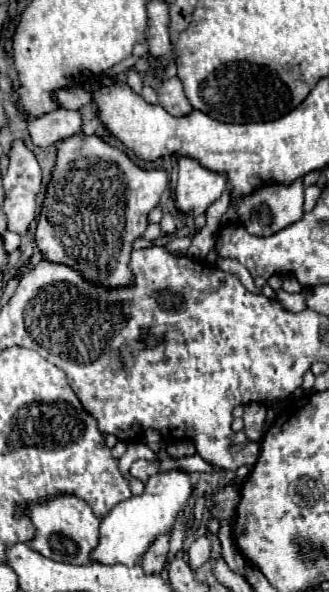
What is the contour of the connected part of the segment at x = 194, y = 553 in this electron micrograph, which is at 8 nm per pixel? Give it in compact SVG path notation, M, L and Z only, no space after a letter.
M199 536L193 544L191 544L191 548L189 548L189 566L195 570L195 568L199 568L201 564L205 564L207 560L209 560L209 556L211 556L211 538L207 538L207 536Z

